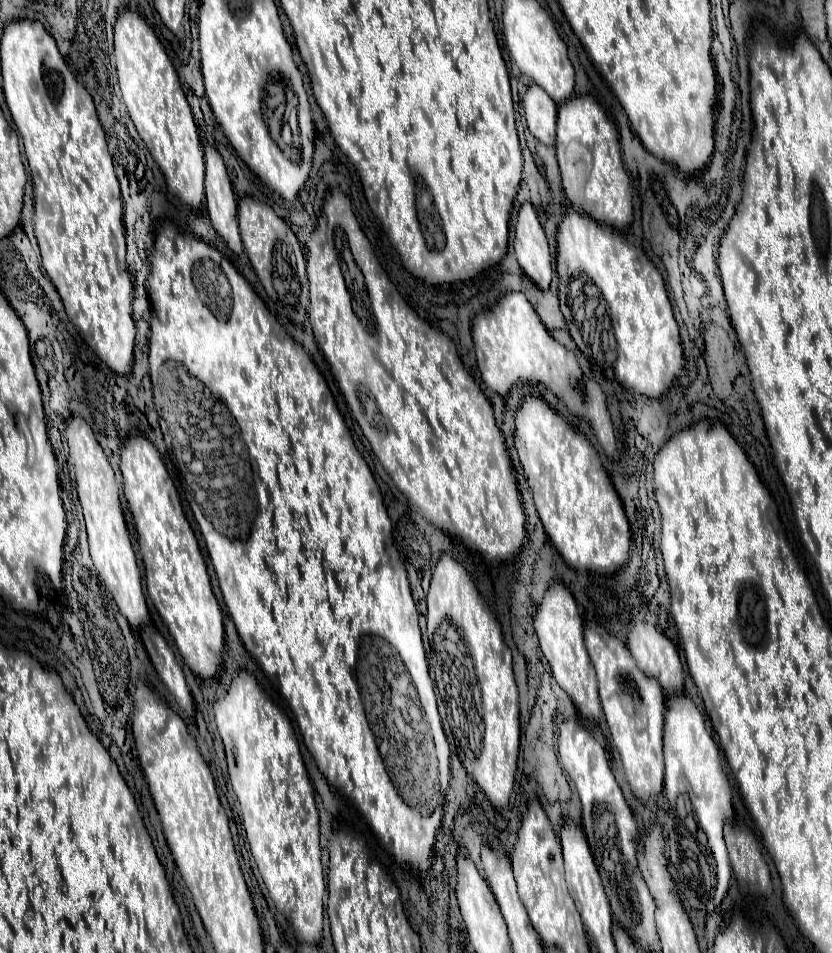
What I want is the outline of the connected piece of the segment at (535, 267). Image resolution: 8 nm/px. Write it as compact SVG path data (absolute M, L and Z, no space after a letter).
M523 203L519 209L519 219L515 225L515 239L513 239L515 255L527 277L539 287L547 289L553 277L551 269L551 253L539 223L539 217L531 203Z

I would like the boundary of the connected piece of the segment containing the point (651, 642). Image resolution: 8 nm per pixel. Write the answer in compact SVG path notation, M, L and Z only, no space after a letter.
M639 621L631 627L627 647L633 653L639 669L655 677L667 695L683 689L683 665L675 645L657 631L655 625Z

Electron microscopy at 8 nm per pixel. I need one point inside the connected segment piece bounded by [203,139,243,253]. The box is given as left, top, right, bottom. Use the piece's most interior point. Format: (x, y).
(221, 204)

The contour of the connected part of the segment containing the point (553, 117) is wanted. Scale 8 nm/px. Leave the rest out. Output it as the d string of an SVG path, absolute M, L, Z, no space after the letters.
M531 85L523 97L523 109L527 127L535 139L543 145L555 145L555 125L557 125L557 105L553 99L537 85Z

